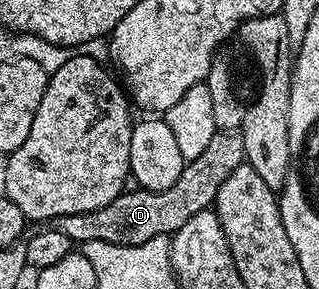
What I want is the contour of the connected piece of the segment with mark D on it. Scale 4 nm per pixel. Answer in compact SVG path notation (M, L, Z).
M217 133L202 151L201 157L190 160L184 166L181 177L177 177L177 185L164 191L124 191L116 199L109 201L109 205L96 211L63 215L57 220L57 226L79 245L89 241L109 241L128 247L153 241L153 237L170 237L177 229L181 229L181 225L185 225L185 221L189 221L189 217L197 217L197 213L208 210L214 204L221 181L225 181L225 177L243 162L242 134Z

